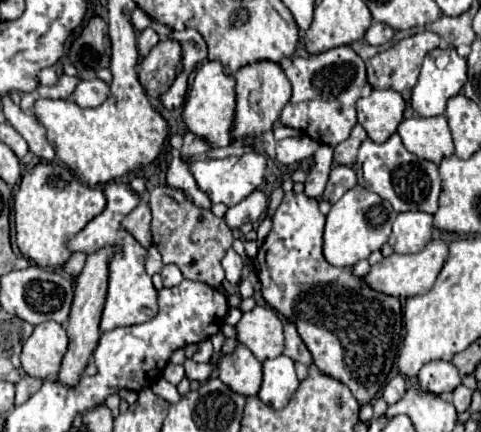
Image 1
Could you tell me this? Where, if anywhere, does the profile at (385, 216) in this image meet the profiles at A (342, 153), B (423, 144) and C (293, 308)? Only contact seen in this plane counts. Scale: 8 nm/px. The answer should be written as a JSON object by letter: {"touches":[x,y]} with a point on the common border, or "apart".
{"A":"apart","B":"apart","C":{"touches":[322,250]}}

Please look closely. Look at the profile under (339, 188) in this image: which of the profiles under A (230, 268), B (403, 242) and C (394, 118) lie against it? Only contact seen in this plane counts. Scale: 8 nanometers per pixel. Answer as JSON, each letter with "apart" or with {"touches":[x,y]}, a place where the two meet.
{"A":"apart","B":"apart","C":"apart"}

